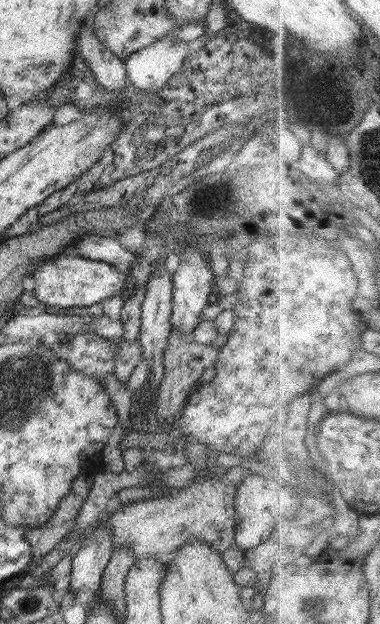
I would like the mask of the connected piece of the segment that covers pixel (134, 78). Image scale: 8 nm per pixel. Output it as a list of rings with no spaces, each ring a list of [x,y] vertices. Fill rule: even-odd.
[[[168,37],[162,39],[129,55],[124,61],[127,81],[134,88],[154,95],[164,85],[168,85],[168,81],[182,67],[188,55],[188,42],[175,42]]]

